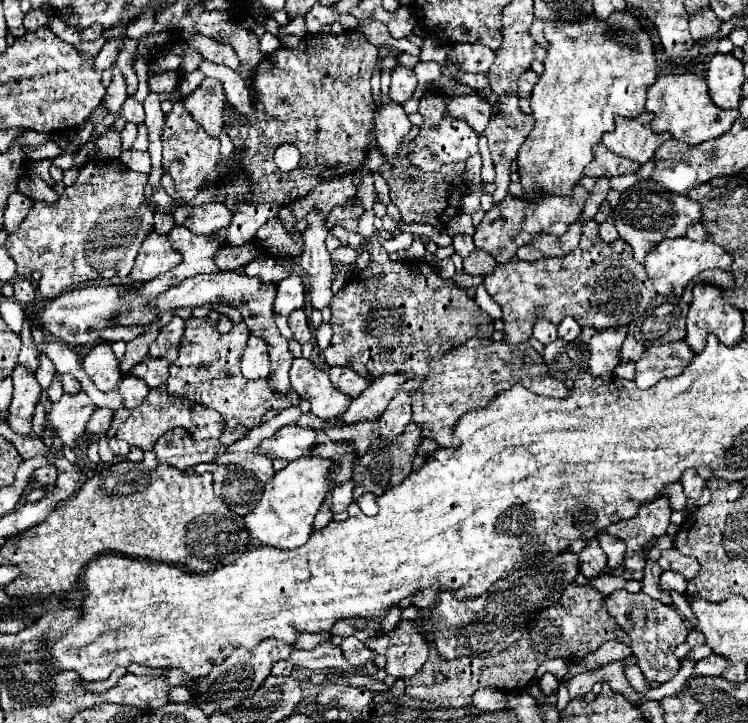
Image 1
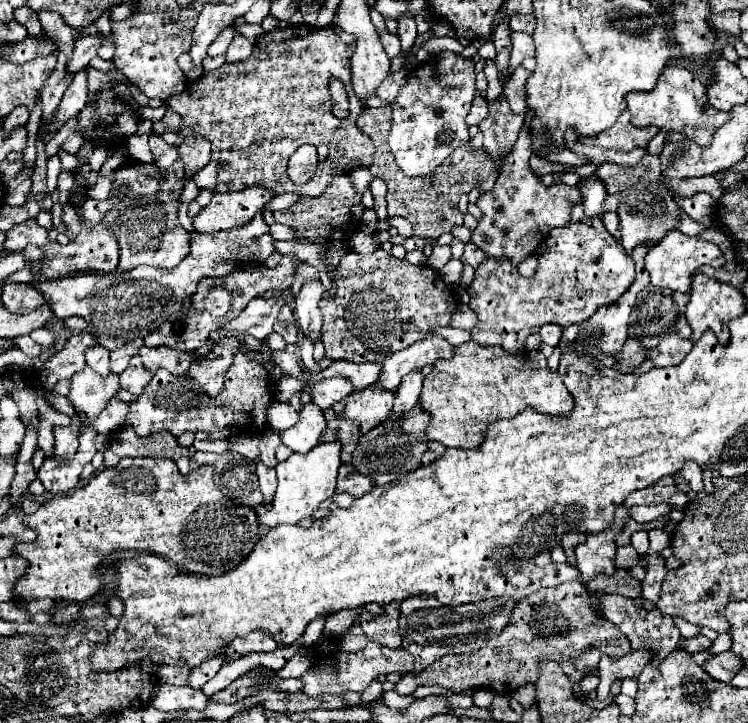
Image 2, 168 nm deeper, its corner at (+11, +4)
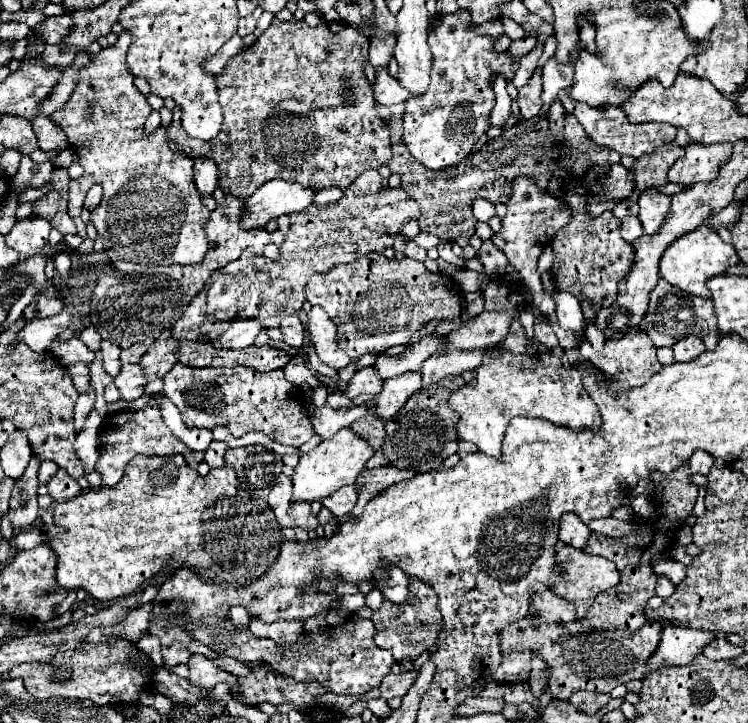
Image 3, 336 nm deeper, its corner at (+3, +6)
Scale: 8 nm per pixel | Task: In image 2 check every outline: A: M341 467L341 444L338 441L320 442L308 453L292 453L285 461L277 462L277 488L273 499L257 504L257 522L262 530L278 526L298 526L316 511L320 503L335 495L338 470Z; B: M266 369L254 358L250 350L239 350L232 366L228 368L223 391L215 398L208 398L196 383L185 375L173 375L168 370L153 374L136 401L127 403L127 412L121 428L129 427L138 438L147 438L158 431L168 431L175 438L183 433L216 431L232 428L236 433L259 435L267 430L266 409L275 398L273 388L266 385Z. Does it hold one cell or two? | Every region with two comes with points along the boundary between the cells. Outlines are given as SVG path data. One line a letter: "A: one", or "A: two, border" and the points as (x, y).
A: one
B: one

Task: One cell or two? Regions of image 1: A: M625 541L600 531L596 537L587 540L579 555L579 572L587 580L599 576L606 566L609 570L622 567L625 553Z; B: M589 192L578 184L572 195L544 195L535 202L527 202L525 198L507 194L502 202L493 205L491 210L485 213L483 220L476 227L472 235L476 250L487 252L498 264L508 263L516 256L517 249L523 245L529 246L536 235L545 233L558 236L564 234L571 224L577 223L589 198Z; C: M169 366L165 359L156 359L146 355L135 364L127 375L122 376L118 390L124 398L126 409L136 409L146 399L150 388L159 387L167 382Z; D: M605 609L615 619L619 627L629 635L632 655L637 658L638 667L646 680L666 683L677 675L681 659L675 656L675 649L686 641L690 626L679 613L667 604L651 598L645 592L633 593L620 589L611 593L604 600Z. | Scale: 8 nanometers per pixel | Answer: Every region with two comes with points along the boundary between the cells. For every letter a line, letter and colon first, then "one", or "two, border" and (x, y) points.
A: two, border (596, 537), (600, 548), (606, 556), (608, 565)
B: one
C: two, border (129, 373), (141, 378), (149, 388)
D: one

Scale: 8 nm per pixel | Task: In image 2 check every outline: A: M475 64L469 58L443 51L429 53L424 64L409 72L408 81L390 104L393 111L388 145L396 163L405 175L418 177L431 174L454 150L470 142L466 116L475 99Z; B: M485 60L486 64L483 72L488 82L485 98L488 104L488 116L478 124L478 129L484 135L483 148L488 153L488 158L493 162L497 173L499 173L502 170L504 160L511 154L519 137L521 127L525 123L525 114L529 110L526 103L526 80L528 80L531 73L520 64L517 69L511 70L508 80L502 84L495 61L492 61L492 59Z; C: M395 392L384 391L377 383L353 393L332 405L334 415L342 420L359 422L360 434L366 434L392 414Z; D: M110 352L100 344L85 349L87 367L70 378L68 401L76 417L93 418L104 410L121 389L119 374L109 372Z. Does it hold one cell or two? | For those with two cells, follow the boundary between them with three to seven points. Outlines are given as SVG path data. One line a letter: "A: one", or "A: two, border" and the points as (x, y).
A: one
B: two, border (503, 84), (502, 90), (507, 98), (509, 108), (515, 113), (524, 114)
C: one
D: two, border (87, 367), (89, 366), (104, 377), (110, 373)

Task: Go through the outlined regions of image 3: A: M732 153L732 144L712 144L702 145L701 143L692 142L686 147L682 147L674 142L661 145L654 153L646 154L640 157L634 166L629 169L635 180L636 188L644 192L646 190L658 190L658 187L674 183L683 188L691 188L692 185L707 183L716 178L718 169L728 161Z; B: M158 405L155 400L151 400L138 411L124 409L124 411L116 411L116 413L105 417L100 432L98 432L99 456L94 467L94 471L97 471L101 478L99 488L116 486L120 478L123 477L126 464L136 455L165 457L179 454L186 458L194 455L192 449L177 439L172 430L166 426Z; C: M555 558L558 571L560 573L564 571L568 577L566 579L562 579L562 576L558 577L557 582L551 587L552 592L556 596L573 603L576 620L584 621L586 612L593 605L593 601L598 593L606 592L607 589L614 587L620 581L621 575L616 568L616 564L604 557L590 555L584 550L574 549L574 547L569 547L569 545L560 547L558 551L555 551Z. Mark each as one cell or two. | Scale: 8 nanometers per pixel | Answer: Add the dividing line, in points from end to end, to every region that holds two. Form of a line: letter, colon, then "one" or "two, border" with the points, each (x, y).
A: two, border (685, 147), (683, 155), (667, 171), (666, 178), (669, 182)
B: one
C: one

